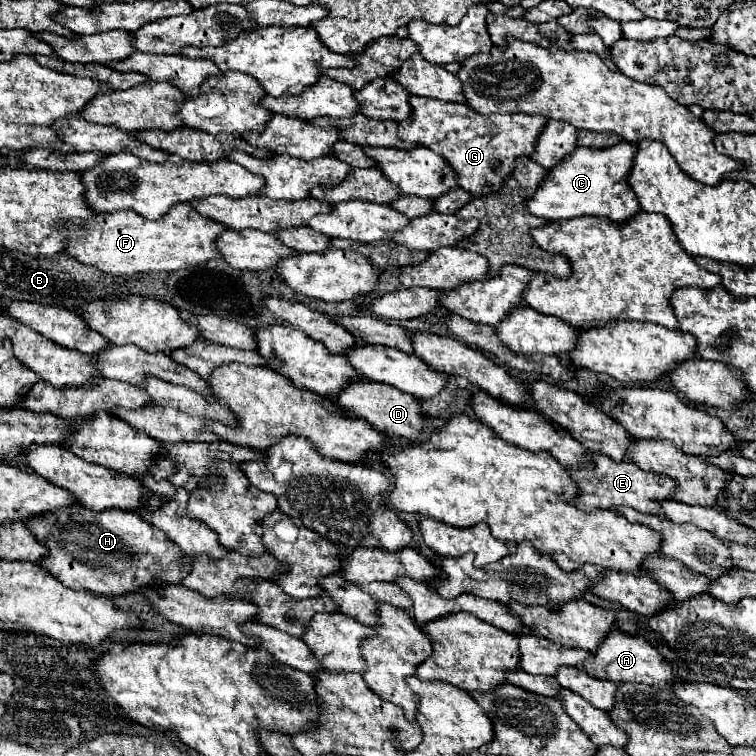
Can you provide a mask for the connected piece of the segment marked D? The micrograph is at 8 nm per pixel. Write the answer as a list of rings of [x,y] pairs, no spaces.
[[[357,379],[337,393],[335,405],[341,407],[343,411],[355,413],[357,417],[363,417],[375,431],[379,431],[383,435],[395,435],[395,437],[399,435],[399,437],[415,439],[417,433],[423,429],[419,399],[411,397],[409,393],[403,393],[391,385],[385,385],[385,383]]]

